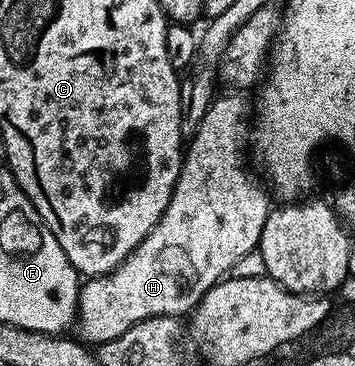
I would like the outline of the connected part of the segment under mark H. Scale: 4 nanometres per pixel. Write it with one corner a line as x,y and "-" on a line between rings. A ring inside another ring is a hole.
216,96
209,111
205,111
205,119
201,119
199,128
186,142
183,166
169,199
169,207
165,207
153,231
141,239
137,248
113,272
82,282
77,314
80,342
98,347
117,339
117,335
125,335
129,327
150,317
182,318
190,314
201,298
230,274
239,259
258,250
261,231
265,227
265,219
271,214
273,202
267,198
264,182
259,182
247,170
247,157
243,154
243,137
245,141
249,133
249,109
247,113
247,101
243,98
246,96
231,96
235,97

